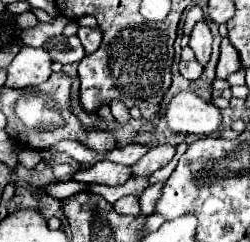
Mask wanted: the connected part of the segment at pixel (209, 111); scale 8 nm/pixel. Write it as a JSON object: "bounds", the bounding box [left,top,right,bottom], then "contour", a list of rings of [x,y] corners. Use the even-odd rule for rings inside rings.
{"bounds":[165,92,223,136],"contour":[[[181,92],[167,106],[165,120],[175,132],[209,136],[221,130],[223,114],[217,106],[201,100],[195,92]]]}

